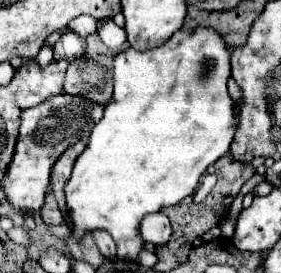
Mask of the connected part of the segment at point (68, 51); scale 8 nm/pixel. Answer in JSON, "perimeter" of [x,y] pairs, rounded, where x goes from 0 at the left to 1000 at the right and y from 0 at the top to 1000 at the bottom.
{"perimeter":[[[238,117],[217,132],[217,147],[189,176],[196,212],[238,212],[260,220],[267,205],[288,205],[302,190],[302,147],[267,132],[260,117]]]}

